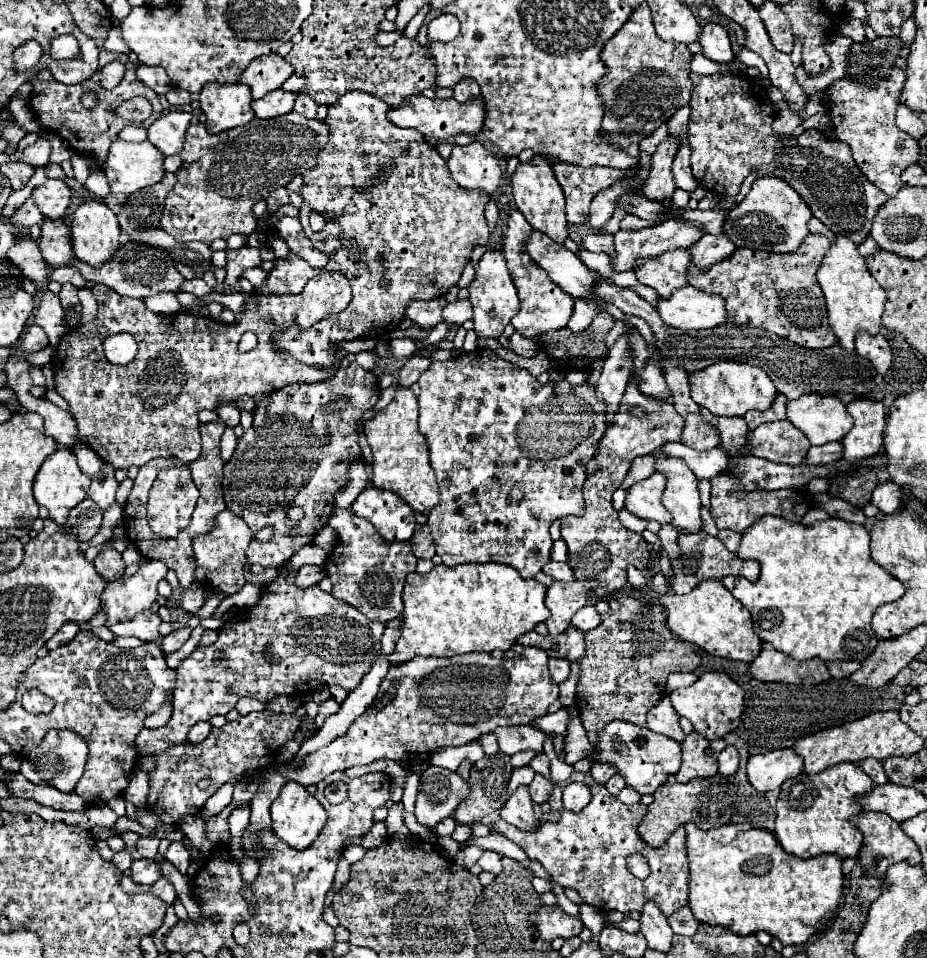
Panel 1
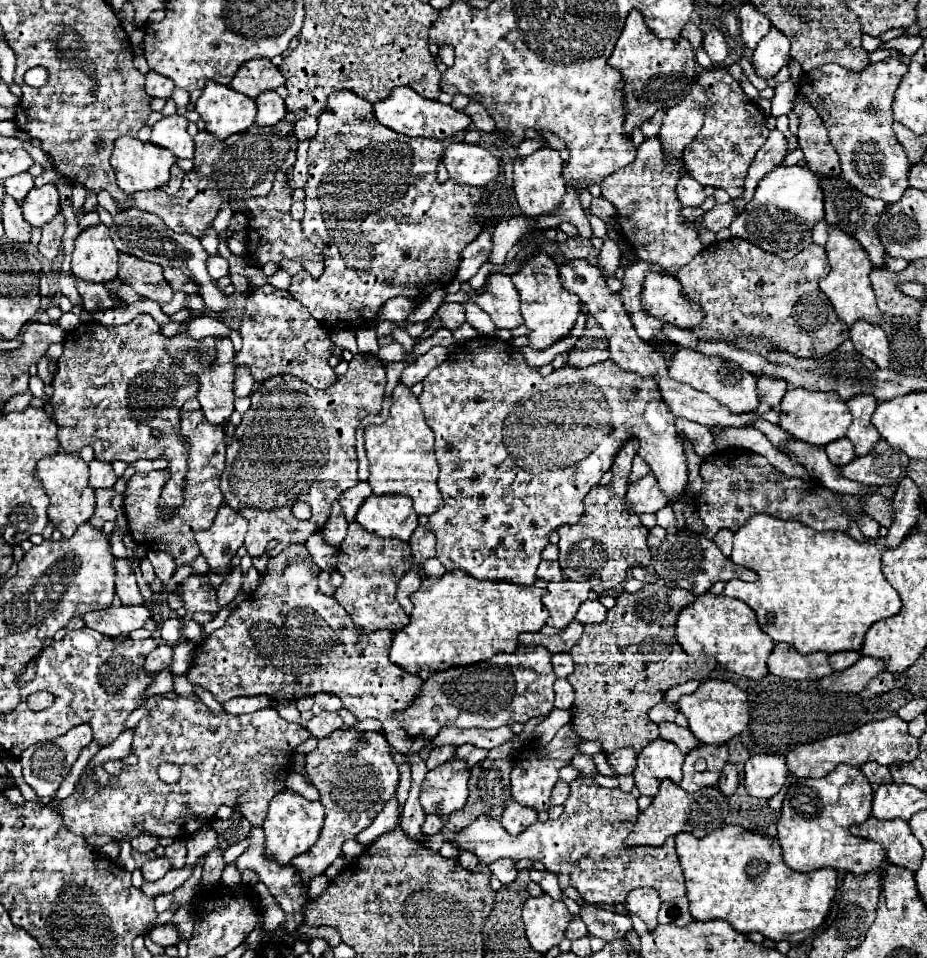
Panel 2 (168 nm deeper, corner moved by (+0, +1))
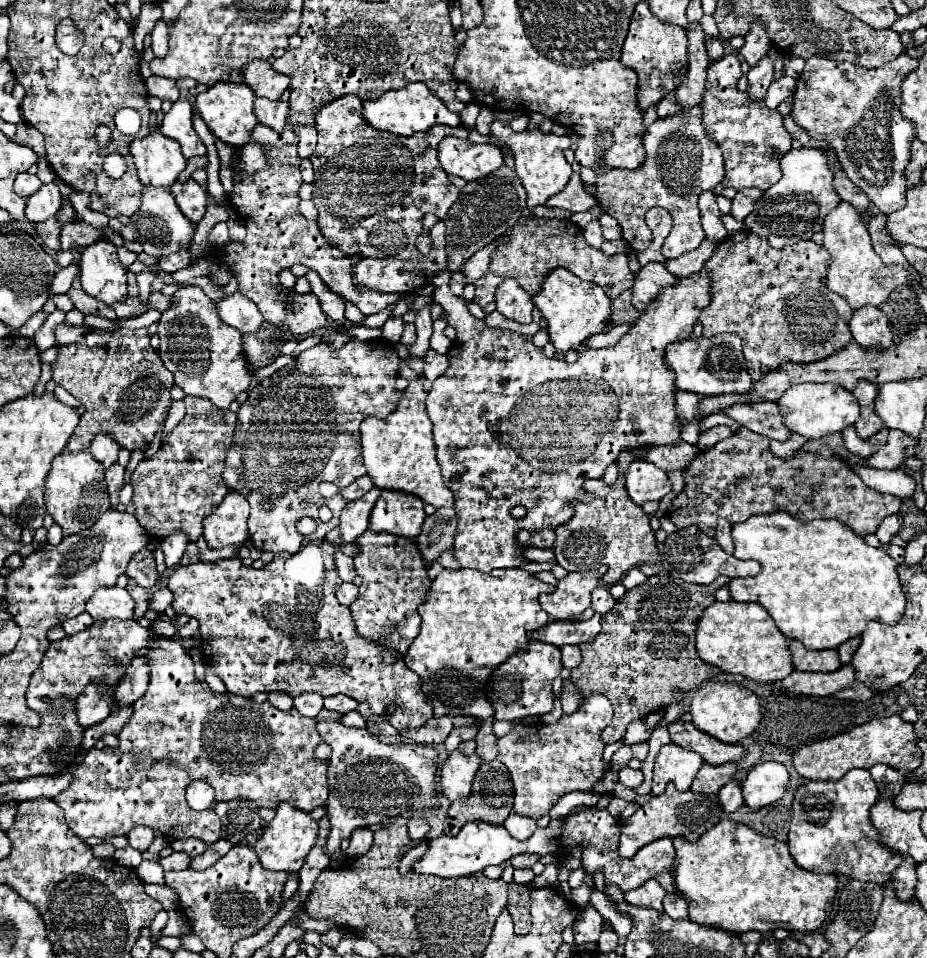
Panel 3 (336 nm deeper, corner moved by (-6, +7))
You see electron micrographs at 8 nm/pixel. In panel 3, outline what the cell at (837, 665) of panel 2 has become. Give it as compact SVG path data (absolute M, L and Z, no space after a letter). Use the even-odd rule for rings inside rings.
M853 638L853 640L849 640L849 642L843 642L843 644L837 648L841 664L849 664L849 662L851 662L851 658L853 658L853 654L855 654L855 650L857 650L859 644L861 644L861 638Z

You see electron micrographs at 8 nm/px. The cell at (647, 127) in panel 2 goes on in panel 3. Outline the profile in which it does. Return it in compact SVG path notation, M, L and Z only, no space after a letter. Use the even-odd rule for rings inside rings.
M669 94L669 96L665 96L659 104L657 104L657 114L659 114L659 118L667 118L667 116L673 116L673 114L677 114L679 110L677 110L677 104L675 104L675 94Z

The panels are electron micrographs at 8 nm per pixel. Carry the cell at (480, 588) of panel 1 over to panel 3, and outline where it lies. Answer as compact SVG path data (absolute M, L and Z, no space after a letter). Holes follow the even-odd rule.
M471 568L443 570L431 582L427 598L419 606L419 616L423 618L421 632L411 642L403 660L409 670L421 676L425 694L429 694L433 702L435 716L467 714L481 720L493 716L493 706L487 702L481 690L489 674L493 672L493 666L499 666L505 658L509 658L517 650L525 650L529 642L529 632L549 624L549 616L541 610L541 604L537 600L541 592L553 592L553 586L537 580L527 570L491 570L491 572L479 572Z

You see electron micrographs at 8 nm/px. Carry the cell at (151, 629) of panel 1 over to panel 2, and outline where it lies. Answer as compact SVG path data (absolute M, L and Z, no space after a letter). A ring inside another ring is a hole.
M109 606L109 608L95 610L95 612L87 612L83 616L87 628L93 628L111 638L143 628L143 624L149 618L151 614L145 606L119 606L119 608Z

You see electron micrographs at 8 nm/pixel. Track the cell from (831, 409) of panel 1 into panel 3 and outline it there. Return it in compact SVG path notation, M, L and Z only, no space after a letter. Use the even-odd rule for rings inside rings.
M797 384L791 386L777 404L785 418L785 426L791 432L813 440L841 432L845 426L853 426L859 418L859 404L855 396L839 384Z

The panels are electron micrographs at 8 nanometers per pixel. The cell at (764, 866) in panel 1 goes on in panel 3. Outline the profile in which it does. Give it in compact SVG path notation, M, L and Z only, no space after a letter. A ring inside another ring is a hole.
M733 820L717 822L697 842L687 842L683 836L675 836L673 846L677 850L673 864L675 886L677 892L687 898L689 918L697 924L707 924L735 934L749 930L769 932L777 928L808 934L821 928L827 918L827 910L837 894L837 874L817 874L799 868L791 858L785 842L763 836L753 828Z

